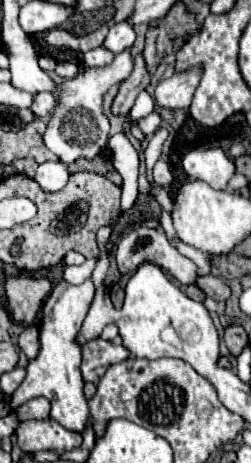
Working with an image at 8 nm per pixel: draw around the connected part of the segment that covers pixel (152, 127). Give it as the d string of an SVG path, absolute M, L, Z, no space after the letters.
M151 112L149 116L145 116L145 118L141 118L141 120L137 122L137 126L141 128L141 132L143 132L145 136L153 134L153 132L159 128L159 124L161 124L161 116L159 116L157 112Z

